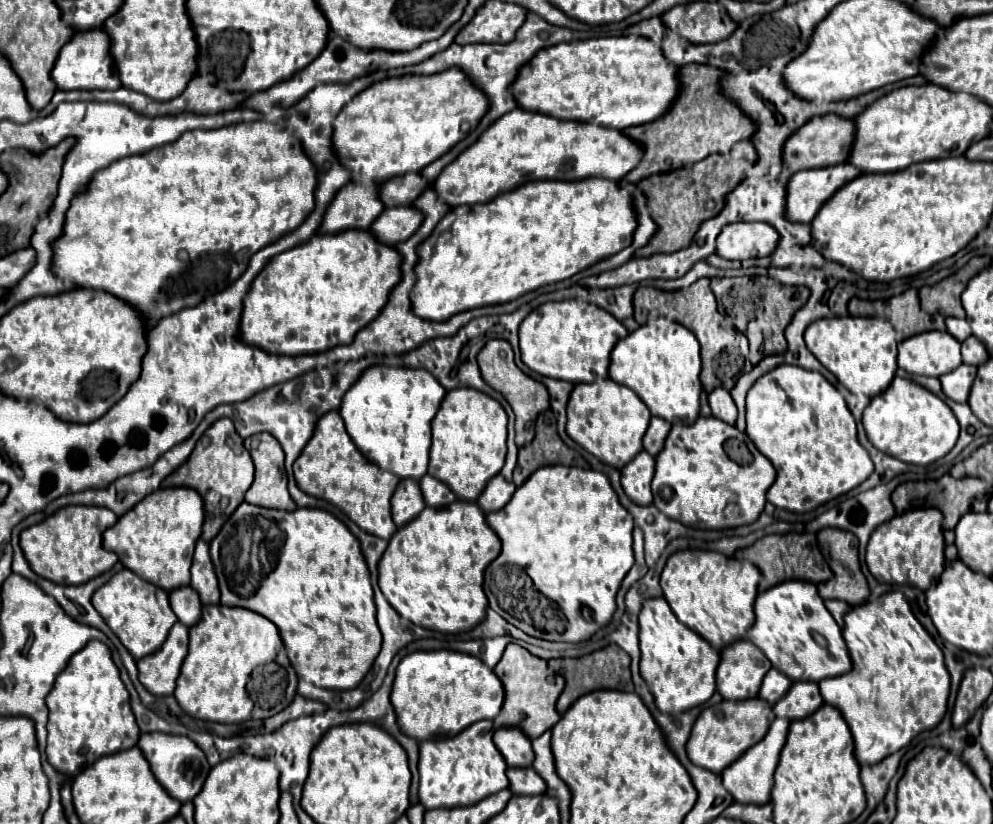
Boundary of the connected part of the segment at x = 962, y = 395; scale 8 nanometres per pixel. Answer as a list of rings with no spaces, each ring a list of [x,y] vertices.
[[[959,365],[955,371],[951,373],[945,373],[939,381],[943,385],[943,393],[953,399],[953,401],[959,401],[959,403],[965,403],[967,397],[969,397],[969,389],[973,385],[973,379],[975,379],[975,373],[977,373],[977,367],[975,365]]]

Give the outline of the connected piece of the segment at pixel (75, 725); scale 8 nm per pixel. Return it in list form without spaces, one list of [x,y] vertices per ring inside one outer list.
[[[89,641],[87,647],[71,657],[47,695],[47,707],[47,757],[63,775],[75,777],[97,757],[131,749],[139,741],[141,731],[131,713],[129,693],[111,659],[109,647],[101,641]]]

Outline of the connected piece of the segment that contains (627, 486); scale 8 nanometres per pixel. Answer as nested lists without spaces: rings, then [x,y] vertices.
[[[643,449],[629,461],[629,465],[625,465],[621,469],[623,491],[637,505],[651,503],[651,487],[649,485],[653,479],[653,467],[655,467],[655,459]]]

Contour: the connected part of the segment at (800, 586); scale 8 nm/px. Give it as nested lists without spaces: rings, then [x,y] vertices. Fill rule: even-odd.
[[[783,581],[783,585],[759,593],[755,601],[755,623],[749,629],[747,639],[753,641],[771,665],[791,681],[819,683],[825,677],[843,675],[851,669],[841,629],[823,605],[815,583],[809,581]],[[793,661],[797,667],[793,667]]]

